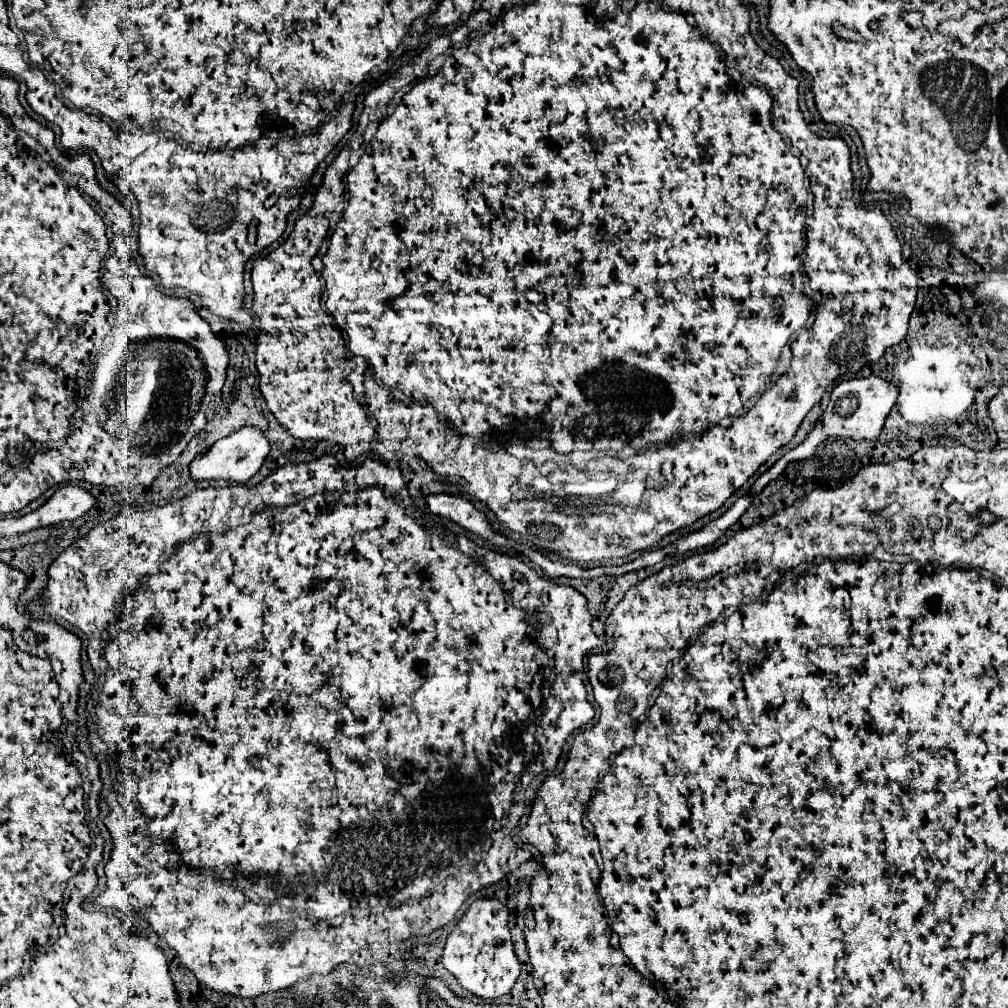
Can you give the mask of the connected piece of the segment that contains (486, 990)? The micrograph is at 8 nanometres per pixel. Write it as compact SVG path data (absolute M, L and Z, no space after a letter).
M497 899L473 901L467 913L455 923L441 955L443 967L459 981L459 985L485 1001L507 995L521 971L517 955L513 951L507 917L507 907Z

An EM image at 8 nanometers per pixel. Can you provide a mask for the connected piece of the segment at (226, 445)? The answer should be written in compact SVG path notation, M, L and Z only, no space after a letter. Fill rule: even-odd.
M249 425L249 427L235 431L229 437L219 439L213 447L209 447L207 453L197 455L193 463L189 465L189 473L191 473L191 479L195 481L225 479L225 481L235 481L235 483L247 483L261 469L269 451L271 451L271 445L269 445L267 435L261 429Z

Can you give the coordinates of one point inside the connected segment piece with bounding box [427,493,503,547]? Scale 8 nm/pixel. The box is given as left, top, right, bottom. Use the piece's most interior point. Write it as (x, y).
(458, 509)

